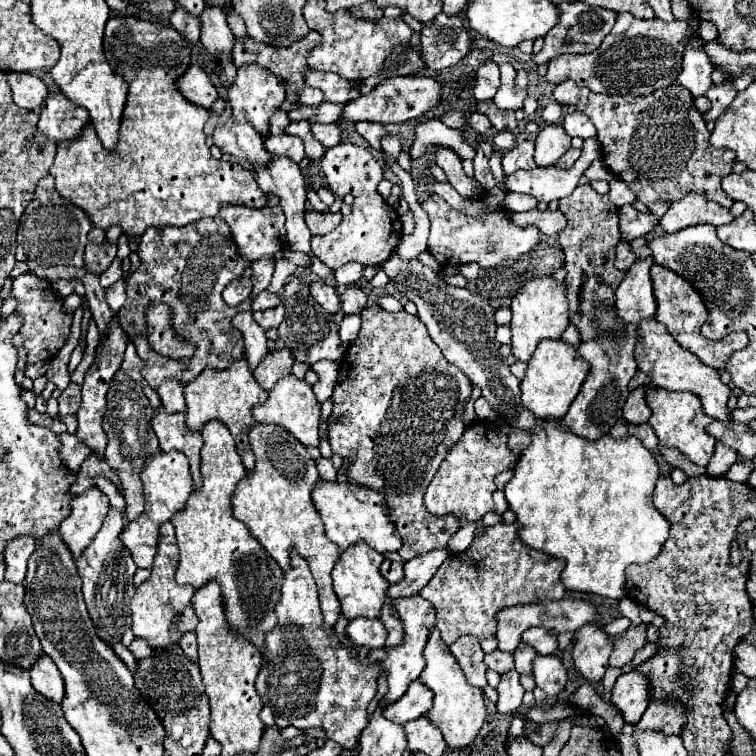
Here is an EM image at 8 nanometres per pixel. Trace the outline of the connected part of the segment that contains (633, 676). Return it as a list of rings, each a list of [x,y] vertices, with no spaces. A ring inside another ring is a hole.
[[[622,673],[614,687],[610,703],[622,713],[626,723],[636,725],[648,707],[648,685],[640,673]]]

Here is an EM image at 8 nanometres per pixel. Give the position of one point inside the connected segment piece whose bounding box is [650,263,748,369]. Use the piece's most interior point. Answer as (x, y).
(681, 310)

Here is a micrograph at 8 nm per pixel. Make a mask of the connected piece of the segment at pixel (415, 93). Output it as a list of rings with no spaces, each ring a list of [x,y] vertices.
[[[424,75],[392,77],[378,83],[370,93],[348,101],[342,109],[342,121],[378,121],[378,123],[404,123],[420,117],[440,101],[440,83]]]

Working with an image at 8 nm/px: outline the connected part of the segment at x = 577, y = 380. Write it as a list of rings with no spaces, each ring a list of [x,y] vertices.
[[[556,339],[556,341],[540,341],[538,347],[536,347],[536,351],[534,351],[534,355],[532,355],[532,359],[528,361],[526,377],[520,383],[520,387],[522,387],[522,405],[528,407],[528,409],[532,409],[532,413],[536,417],[540,417],[540,419],[550,419],[550,417],[560,419],[560,417],[564,417],[566,411],[568,411],[568,407],[570,407],[570,403],[576,399],[582,383],[586,381],[588,371],[590,371],[590,363],[584,361],[576,353],[576,347],[572,347],[572,345],[568,345],[568,343],[560,341],[560,339]]]

